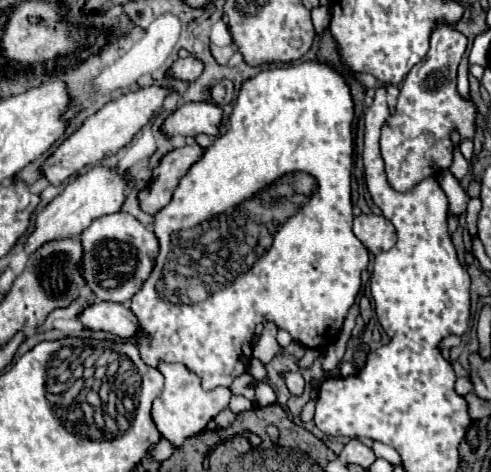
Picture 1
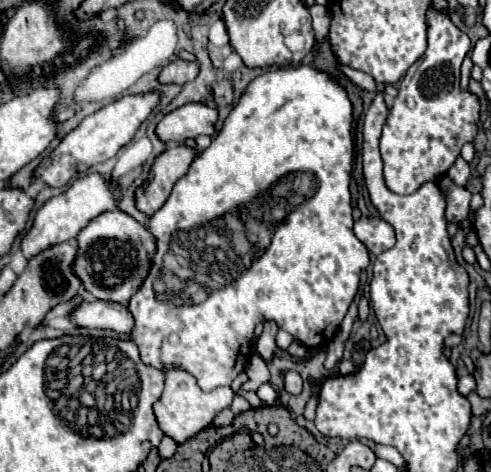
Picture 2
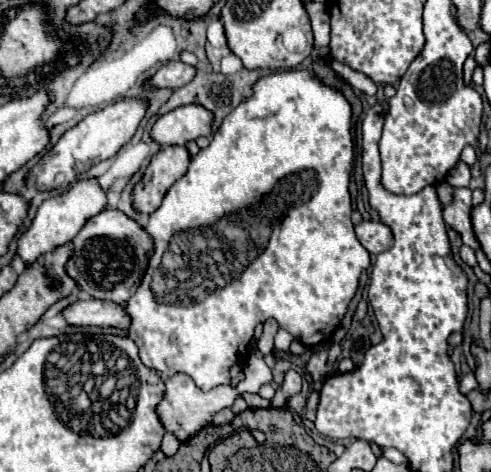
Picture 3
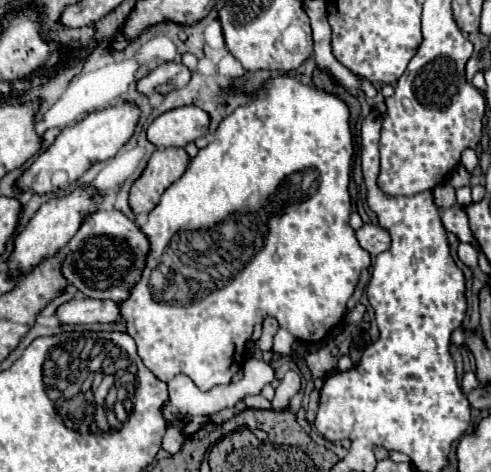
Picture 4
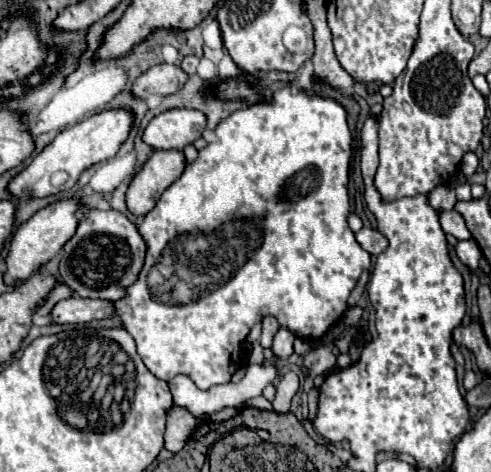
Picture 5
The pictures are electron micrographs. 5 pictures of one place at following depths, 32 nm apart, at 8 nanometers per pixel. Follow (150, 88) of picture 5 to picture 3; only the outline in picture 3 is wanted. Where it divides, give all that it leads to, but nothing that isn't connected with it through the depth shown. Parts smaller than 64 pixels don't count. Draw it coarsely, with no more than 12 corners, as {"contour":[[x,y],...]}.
{"contour":[[164,64],[148,86],[182,88],[196,76],[196,66]]}

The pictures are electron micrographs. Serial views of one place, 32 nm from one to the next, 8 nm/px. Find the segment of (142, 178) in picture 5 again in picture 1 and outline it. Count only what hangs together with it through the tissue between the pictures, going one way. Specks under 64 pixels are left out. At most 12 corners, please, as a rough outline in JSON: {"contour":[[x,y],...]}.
{"contour":[[202,146],[174,148],[140,192],[140,206],[156,214],[172,200],[180,178],[204,154]]}

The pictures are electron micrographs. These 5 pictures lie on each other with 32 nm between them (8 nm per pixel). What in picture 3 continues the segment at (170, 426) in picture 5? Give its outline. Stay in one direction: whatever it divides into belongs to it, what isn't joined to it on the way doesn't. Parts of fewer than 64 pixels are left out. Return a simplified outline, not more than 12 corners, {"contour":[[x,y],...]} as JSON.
{"contour":[[166,434],[162,438],[160,450],[166,456],[178,452],[180,442],[176,436]]}

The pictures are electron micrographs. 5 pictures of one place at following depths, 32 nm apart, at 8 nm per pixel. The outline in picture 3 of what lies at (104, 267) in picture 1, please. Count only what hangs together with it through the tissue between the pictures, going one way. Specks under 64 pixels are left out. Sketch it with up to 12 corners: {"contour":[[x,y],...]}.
{"contour":[[120,210],[72,240],[68,274],[126,304],[152,256],[148,232]]}

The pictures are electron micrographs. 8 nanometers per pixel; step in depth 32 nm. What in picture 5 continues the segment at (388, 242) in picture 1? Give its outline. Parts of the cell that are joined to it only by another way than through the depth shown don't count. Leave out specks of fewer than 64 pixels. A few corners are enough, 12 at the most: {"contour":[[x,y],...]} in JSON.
{"contour":[[364,226],[356,240],[372,256],[388,248],[378,228]]}

